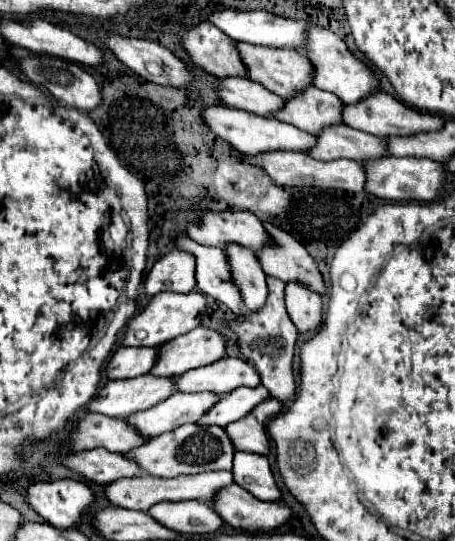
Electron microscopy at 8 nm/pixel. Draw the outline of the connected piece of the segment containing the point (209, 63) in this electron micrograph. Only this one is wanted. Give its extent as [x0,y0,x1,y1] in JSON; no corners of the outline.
[182,21,248,79]

